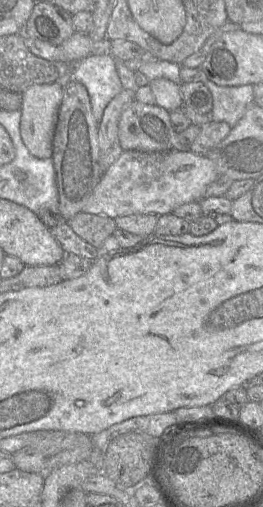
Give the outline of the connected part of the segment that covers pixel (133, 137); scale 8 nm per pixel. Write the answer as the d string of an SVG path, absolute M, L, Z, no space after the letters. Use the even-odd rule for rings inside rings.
M136 99L123 111L118 125L123 151L166 152L190 149L179 140L170 120L170 112Z

